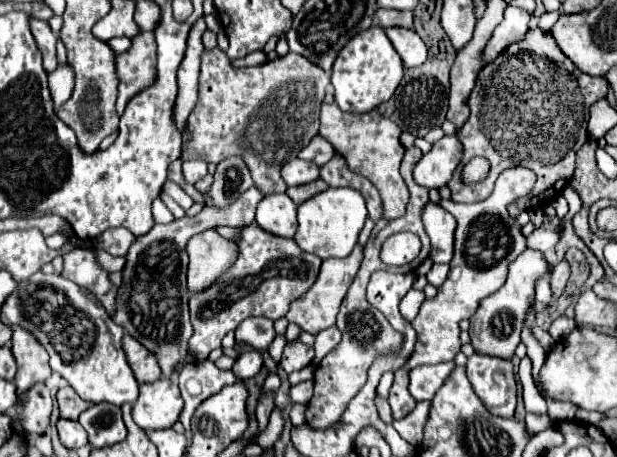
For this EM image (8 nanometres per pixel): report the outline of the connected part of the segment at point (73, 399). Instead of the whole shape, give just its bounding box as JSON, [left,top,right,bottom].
[56,386,90,420]

